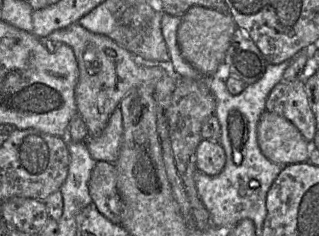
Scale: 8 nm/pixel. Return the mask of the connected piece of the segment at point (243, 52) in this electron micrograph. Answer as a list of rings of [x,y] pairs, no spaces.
[[[237,28],[226,51],[224,73],[233,75],[248,85],[264,75],[267,64],[253,40]]]

